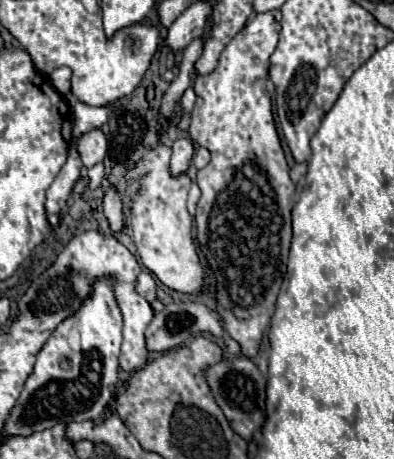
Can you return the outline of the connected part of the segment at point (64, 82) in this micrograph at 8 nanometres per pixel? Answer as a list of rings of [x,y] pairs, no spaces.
[[[67,66],[63,68],[57,68],[53,74],[51,74],[51,82],[53,86],[61,92],[61,94],[67,94],[71,90],[71,70]]]

